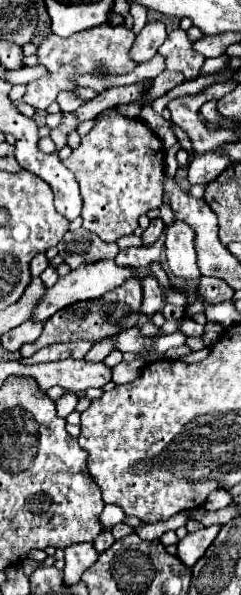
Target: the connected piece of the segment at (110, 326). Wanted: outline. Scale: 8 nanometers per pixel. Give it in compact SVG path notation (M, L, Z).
M138 278L126 280L124 284L120 284L120 288L114 288L112 292L106 292L104 296L100 296L96 300L80 302L80 304L74 304L74 306L68 306L68 308L56 312L56 316L52 316L50 320L44 322L44 330L42 330L40 338L34 344L24 344L20 354L22 356L32 356L40 348L56 344L56 342L76 342L76 340L98 342L102 338L116 336L116 334L120 334L120 332L134 326L136 318L140 316L140 304L142 304L140 280Z

